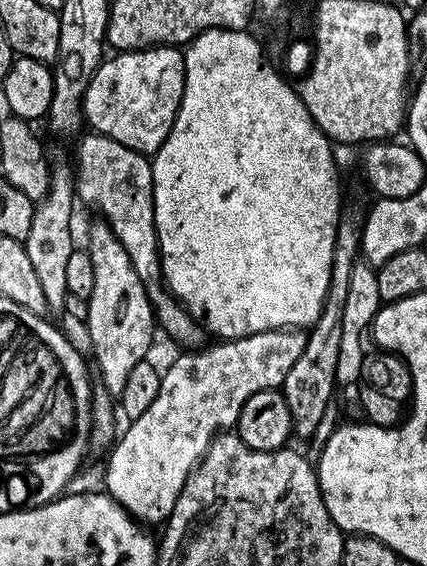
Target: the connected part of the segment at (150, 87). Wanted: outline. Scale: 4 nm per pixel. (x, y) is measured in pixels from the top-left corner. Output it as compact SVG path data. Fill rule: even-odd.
M174 45L119 51L97 67L83 96L83 116L92 130L138 153L153 155L165 143L185 91L184 50Z

